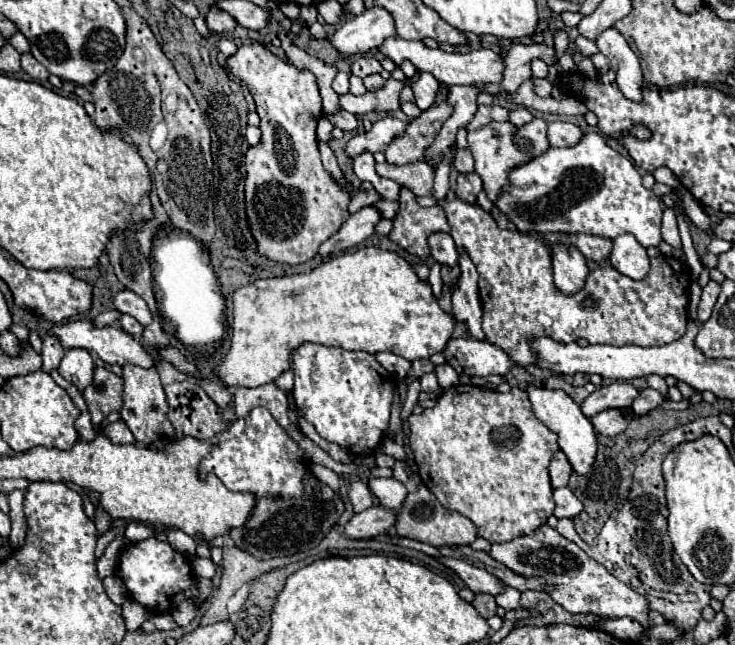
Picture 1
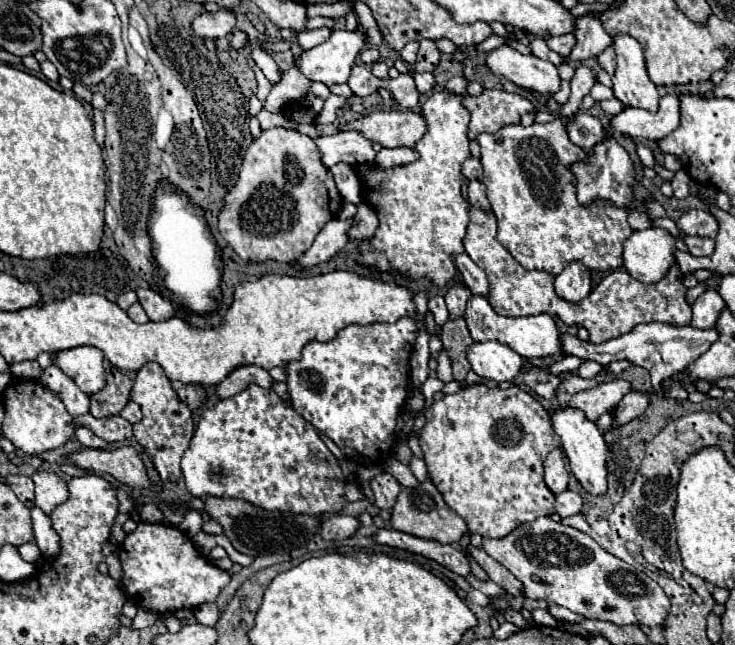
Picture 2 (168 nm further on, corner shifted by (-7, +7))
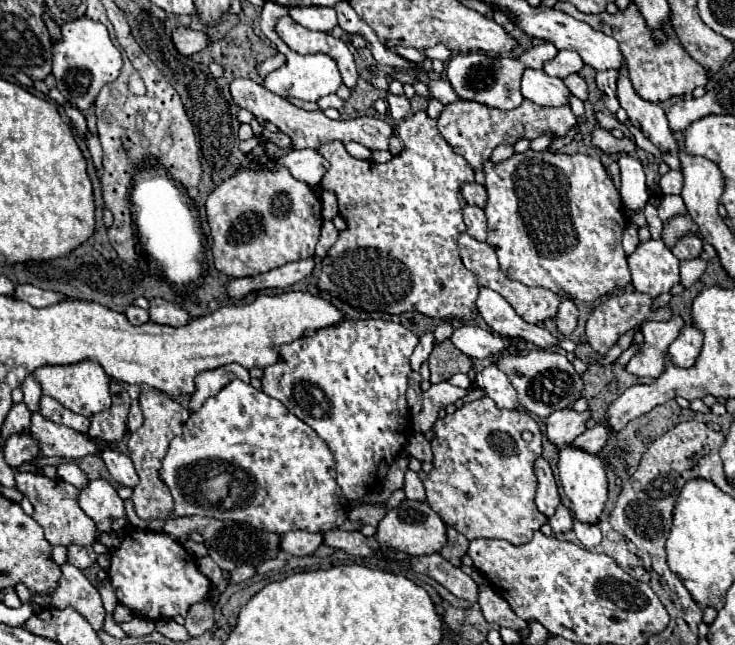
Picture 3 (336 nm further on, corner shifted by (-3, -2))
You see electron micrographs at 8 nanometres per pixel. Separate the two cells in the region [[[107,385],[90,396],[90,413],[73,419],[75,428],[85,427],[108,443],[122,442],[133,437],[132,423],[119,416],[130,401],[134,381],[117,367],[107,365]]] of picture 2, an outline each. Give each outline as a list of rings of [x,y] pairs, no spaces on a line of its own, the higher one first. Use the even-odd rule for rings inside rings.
[[[107,365],[107,385],[90,396],[90,413],[96,419],[119,415],[130,401],[130,391],[134,381],[117,367]]]
[[[91,413],[76,416],[73,419],[75,428],[85,427],[89,429],[93,435],[103,439],[108,443],[122,442],[133,437],[132,423],[119,415],[96,419]]]

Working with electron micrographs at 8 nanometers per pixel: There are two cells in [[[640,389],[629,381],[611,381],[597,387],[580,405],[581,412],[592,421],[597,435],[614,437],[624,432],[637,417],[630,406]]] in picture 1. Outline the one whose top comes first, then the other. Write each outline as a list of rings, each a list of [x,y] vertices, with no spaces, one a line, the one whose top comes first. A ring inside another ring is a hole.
[[[611,381],[597,387],[580,405],[581,412],[588,418],[609,408],[630,408],[640,395],[640,389],[629,381]]]
[[[609,408],[589,418],[597,435],[614,437],[624,432],[628,423],[634,420],[637,414],[631,408]]]

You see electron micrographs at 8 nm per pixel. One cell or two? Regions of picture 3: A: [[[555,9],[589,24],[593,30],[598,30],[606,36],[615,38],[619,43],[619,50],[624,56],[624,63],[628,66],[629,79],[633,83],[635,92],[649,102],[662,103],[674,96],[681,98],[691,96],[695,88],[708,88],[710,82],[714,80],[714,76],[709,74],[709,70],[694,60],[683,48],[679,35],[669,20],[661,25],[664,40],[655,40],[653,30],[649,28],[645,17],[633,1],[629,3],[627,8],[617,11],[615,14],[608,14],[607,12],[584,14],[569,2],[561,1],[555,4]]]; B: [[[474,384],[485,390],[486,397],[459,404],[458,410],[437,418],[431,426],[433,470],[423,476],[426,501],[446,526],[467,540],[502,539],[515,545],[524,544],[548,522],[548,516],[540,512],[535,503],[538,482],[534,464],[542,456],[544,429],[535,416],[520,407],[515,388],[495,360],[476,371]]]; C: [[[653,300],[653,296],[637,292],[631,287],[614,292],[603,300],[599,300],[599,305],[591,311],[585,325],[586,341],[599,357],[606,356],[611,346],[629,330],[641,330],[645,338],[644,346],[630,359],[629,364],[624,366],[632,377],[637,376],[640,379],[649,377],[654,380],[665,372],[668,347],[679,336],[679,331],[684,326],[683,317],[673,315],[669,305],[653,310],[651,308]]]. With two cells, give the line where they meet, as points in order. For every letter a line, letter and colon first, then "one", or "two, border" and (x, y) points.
A: one
B: two, border (486, 397), (499, 407), (520, 408)
C: two, border (673, 315), (666, 321), (648, 321), (641, 329)

